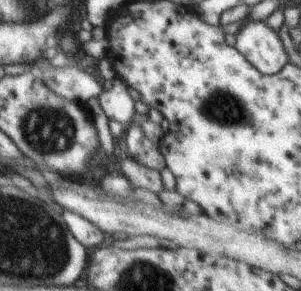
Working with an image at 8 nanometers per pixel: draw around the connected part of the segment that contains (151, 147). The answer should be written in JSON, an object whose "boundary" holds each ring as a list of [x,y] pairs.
{"boundary":[[[136,114],[136,118],[131,120],[124,131],[128,156],[136,159],[140,164],[148,166],[148,168],[161,171],[167,167],[163,157],[164,151],[159,144],[146,138],[141,127],[142,120],[143,118]]]}

